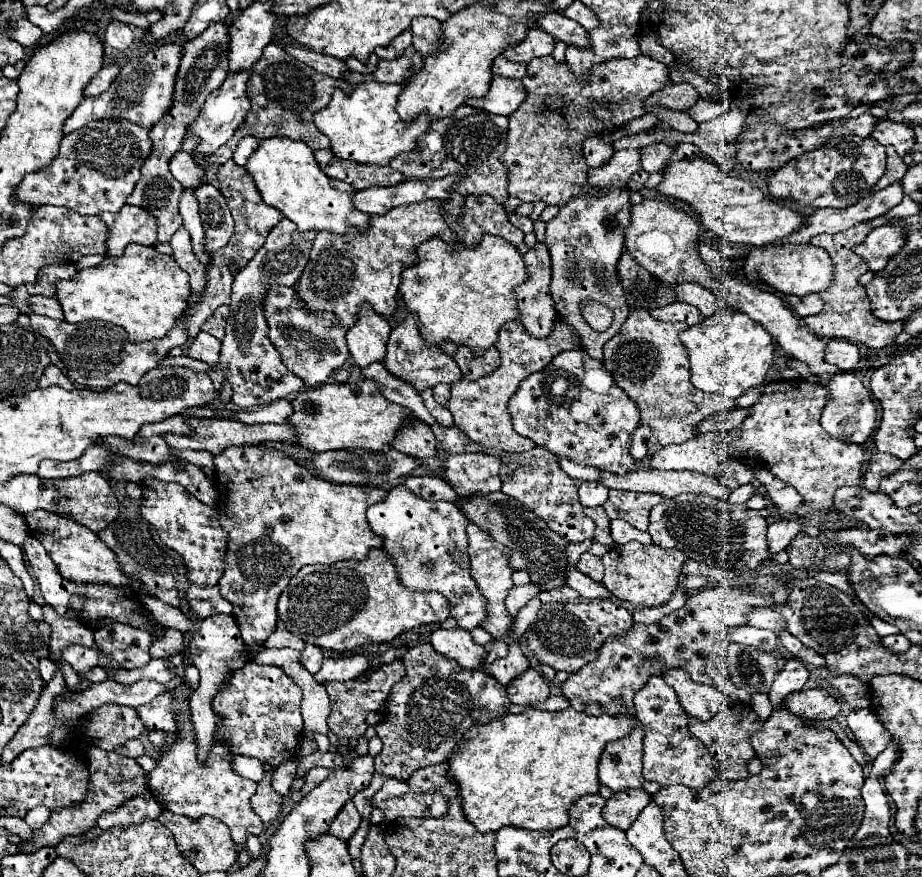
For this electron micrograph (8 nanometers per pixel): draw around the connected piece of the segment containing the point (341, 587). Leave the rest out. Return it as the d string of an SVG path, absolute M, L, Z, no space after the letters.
M371 548L367 560L347 560L347 562L335 562L331 566L323 564L303 566L291 578L289 586L283 590L279 598L277 604L279 618L293 634L297 634L307 644L315 644L319 648L333 652L351 652L353 648L359 648L363 644L391 642L405 630L423 624L439 624L451 616L451 604L443 594L431 590L409 590L401 584L399 572L395 570L397 568L391 556L385 552L385 548Z

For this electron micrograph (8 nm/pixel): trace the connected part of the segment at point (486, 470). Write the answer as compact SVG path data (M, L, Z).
M451 454L443 468L443 478L449 480L459 498L471 494L489 494L501 488L501 470L503 462L499 456L489 454Z

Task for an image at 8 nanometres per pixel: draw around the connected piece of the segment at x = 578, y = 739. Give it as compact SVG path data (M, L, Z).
M573 706L557 712L529 708L523 714L503 714L487 724L475 724L463 736L449 758L449 774L461 786L465 816L479 832L497 832L503 826L529 830L555 830L569 824L569 808L587 794L599 794L599 758L607 742L629 736L635 728L635 716L591 716L577 712Z

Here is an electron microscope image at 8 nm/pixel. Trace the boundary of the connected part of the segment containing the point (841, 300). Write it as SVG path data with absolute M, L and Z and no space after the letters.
M853 226L853 228L845 230L845 232L837 232L837 234L819 234L819 236L811 238L811 244L821 246L821 248L827 250L831 260L835 262L835 280L833 280L831 288L827 288L821 294L821 300L823 300L825 308L815 316L807 316L805 326L811 328L811 332L817 334L817 336L861 342L861 344L865 344L869 348L883 348L887 344L893 344L897 334L903 330L903 322L887 324L887 322L875 318L871 308L869 308L869 298L867 298L865 288L861 284L857 284L857 278L861 274L869 272L867 262L853 252L853 248L859 244L857 226Z

